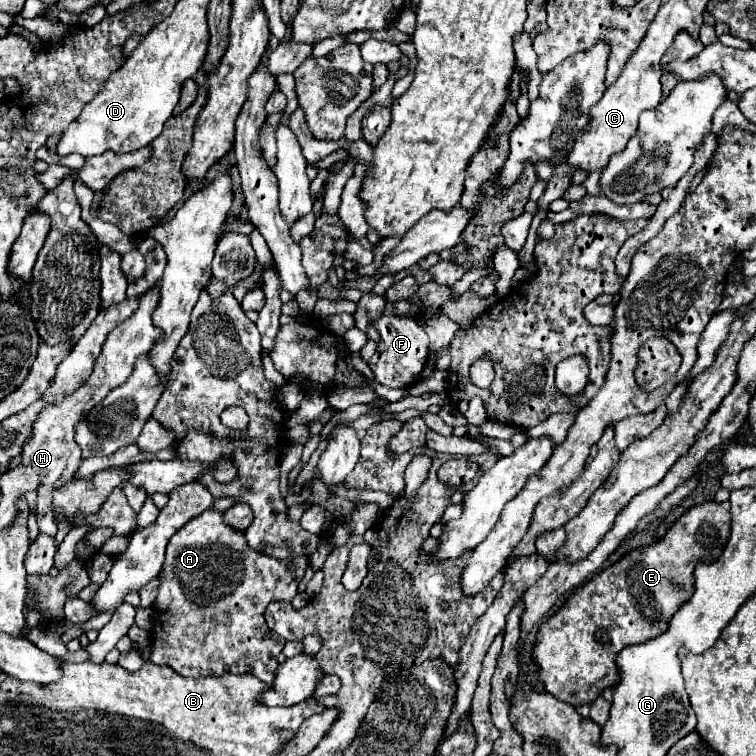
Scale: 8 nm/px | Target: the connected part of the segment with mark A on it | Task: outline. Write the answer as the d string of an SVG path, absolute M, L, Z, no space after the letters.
M208 509L200 513L196 519L188 521L168 543L166 561L160 575L160 593L152 607L155 616L150 661L156 665L168 665L184 677L250 673L266 685L272 683L278 667L278 655L286 641L268 631L268 625L264 623L264 609L272 601L292 601L292 597L298 593L298 583L304 577L306 567L308 557L304 555L280 561L254 551L248 547L244 533L232 529L224 521L222 511Z

